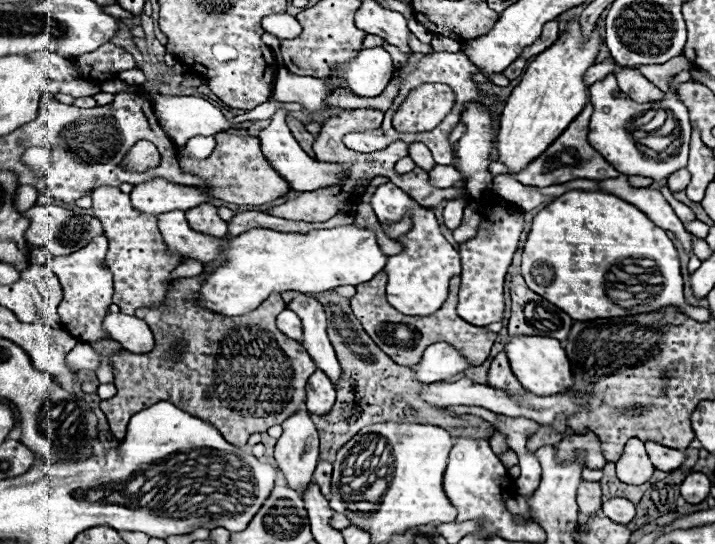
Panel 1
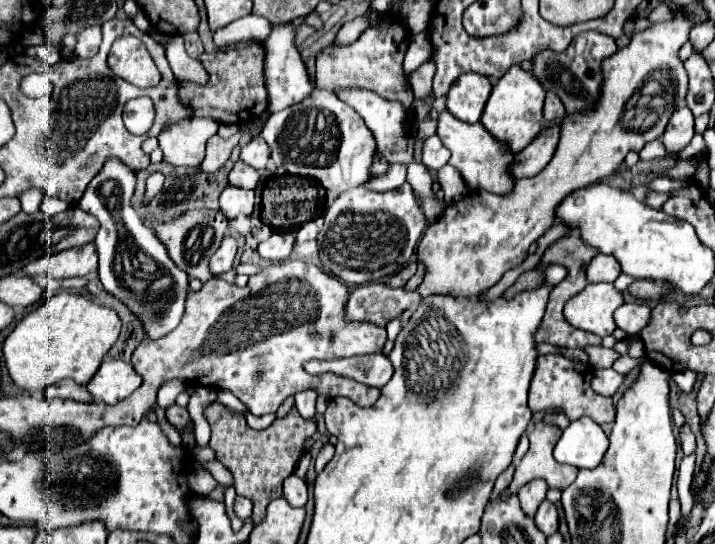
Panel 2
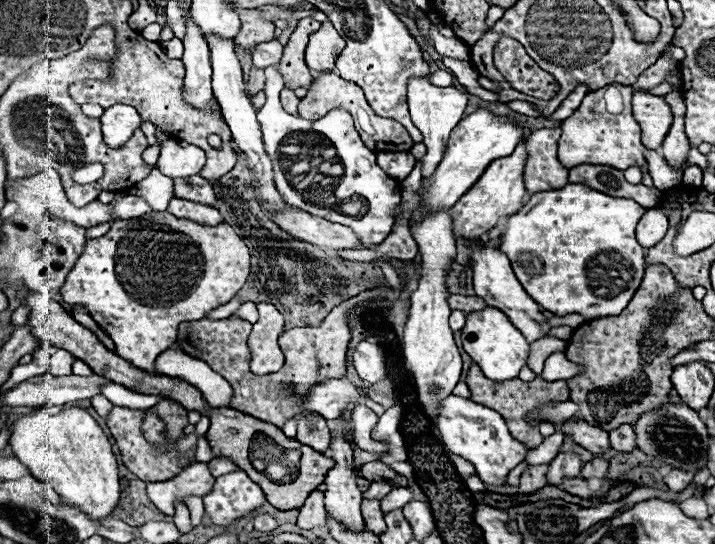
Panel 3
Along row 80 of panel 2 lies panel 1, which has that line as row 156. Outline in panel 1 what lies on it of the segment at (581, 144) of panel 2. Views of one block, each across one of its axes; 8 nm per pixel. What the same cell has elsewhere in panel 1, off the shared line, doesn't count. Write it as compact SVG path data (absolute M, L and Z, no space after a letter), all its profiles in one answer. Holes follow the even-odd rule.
M682 71L674 77L674 87L668 92L668 96L664 100L658 100L658 102L648 102L648 104L638 104L634 100L630 100L616 84L616 76L614 74L608 74L606 78L602 78L600 82L594 82L588 90L590 90L590 102L594 106L594 112L592 112L592 120L590 120L590 132L588 132L588 142L594 150L598 150L600 154L604 154L604 158L608 162L612 162L612 166L616 166L616 170L620 170L620 174L626 174L626 176L646 176L646 178L652 178L656 182L668 178L668 174L674 174L676 170L680 168L686 168L686 162L688 162L689 142L692 131L692 126L689 118L689 111L686 106L676 98L676 87L684 82L690 81L691 75L688 71ZM648 110L671 110L677 121L680 121L681 127L681 141L684 141L680 152L670 156L668 160L664 162L658 162L658 160L650 160L648 156L644 156L638 146L636 146L636 140L632 138L630 134L630 122L634 118L640 118L644 112Z

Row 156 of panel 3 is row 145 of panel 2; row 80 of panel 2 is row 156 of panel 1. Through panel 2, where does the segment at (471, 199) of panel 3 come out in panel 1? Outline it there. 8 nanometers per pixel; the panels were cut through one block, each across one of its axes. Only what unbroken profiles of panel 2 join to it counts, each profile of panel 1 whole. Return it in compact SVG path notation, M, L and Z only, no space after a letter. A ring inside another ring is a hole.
M575 18L569 21L564 34L550 48L528 64L520 84L504 102L496 138L498 160L508 166L510 176L516 176L524 166L528 166L528 162L534 162L540 154L544 154L544 150L582 112L586 104L586 86L582 76L594 64L600 44L602 38L598 32L594 32L590 40L582 38L579 19Z

